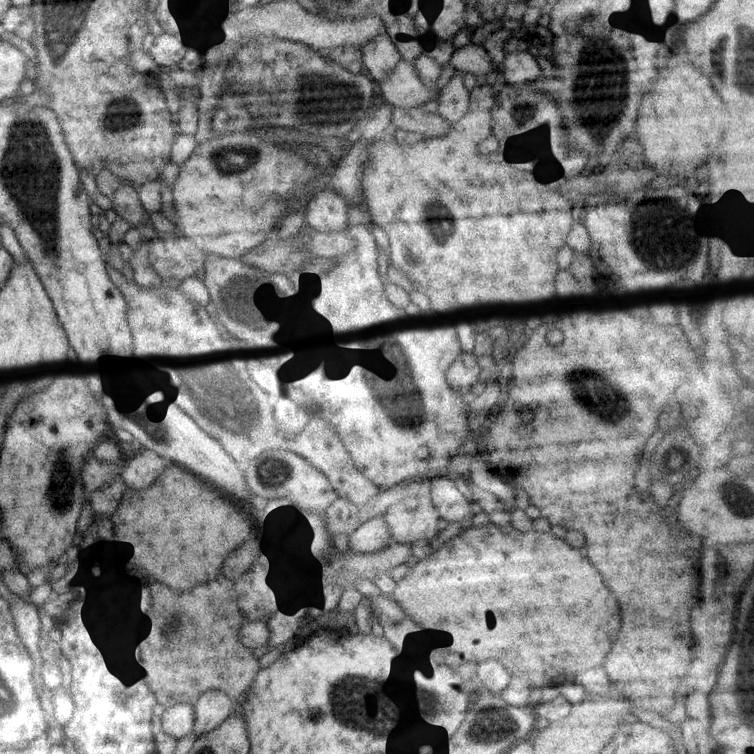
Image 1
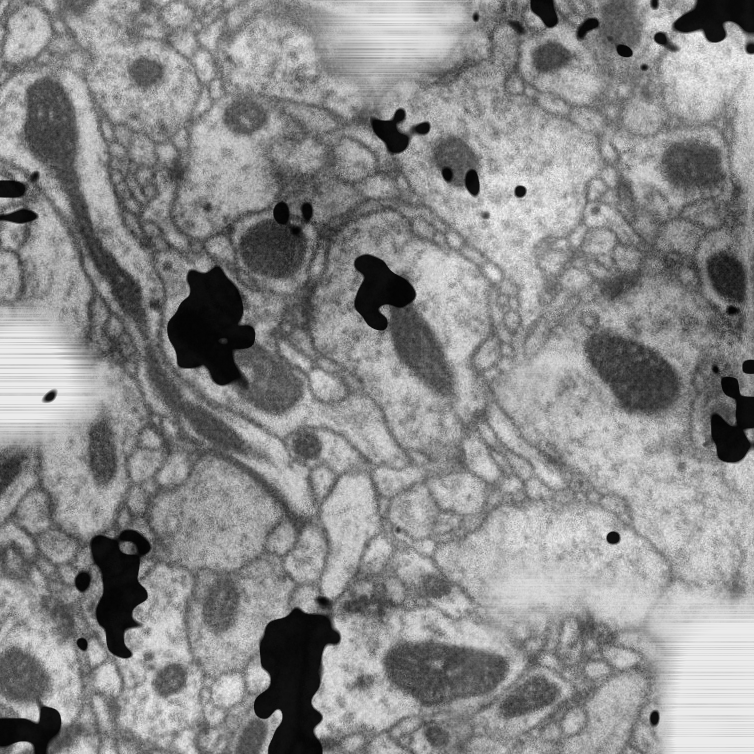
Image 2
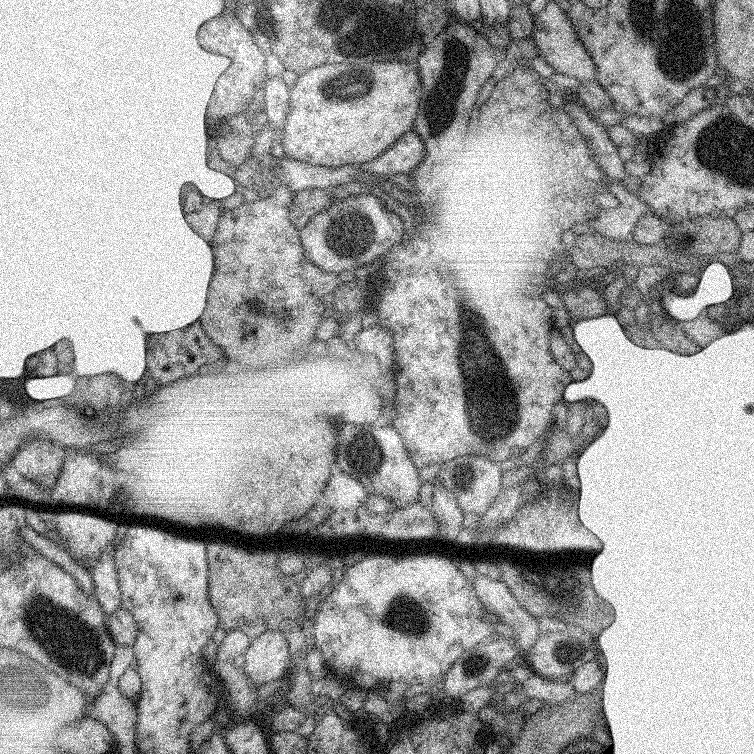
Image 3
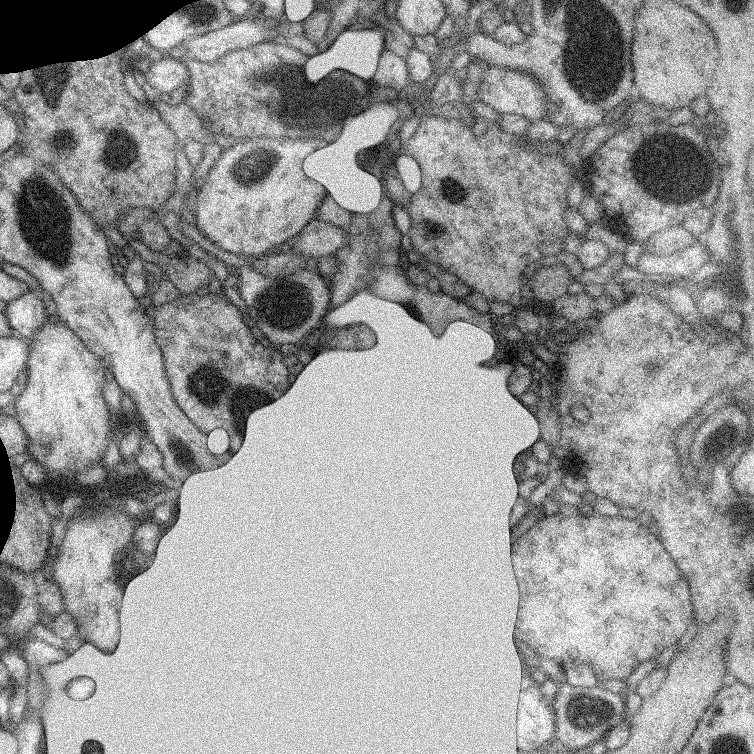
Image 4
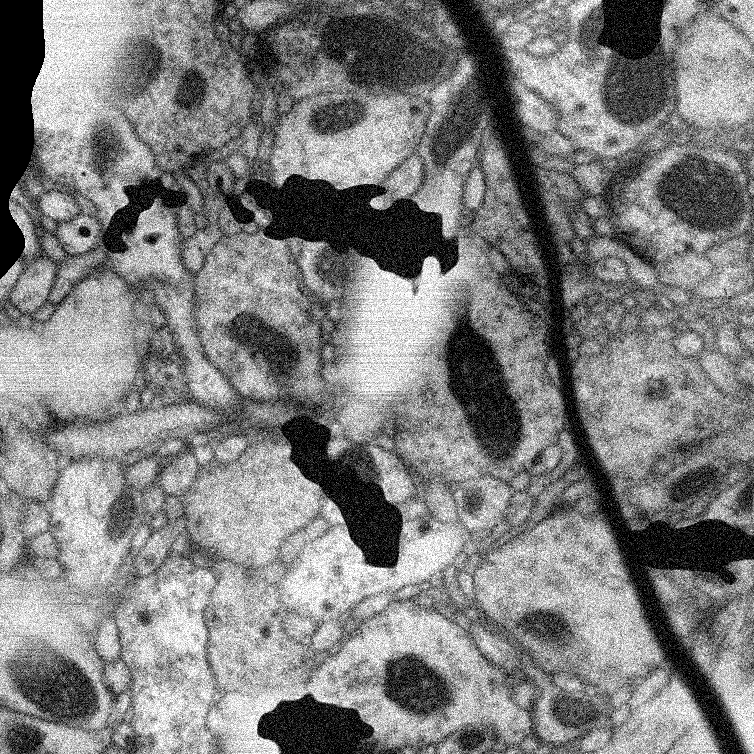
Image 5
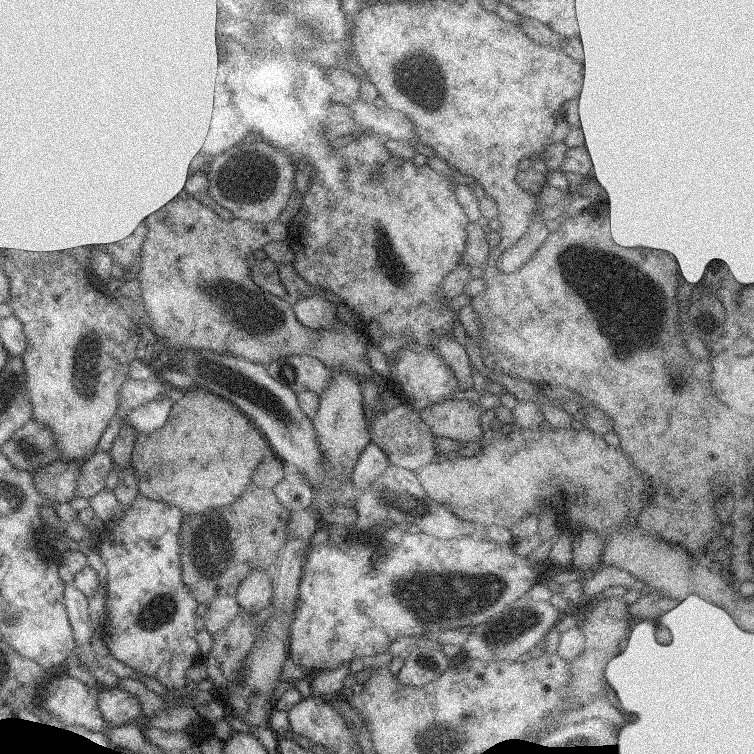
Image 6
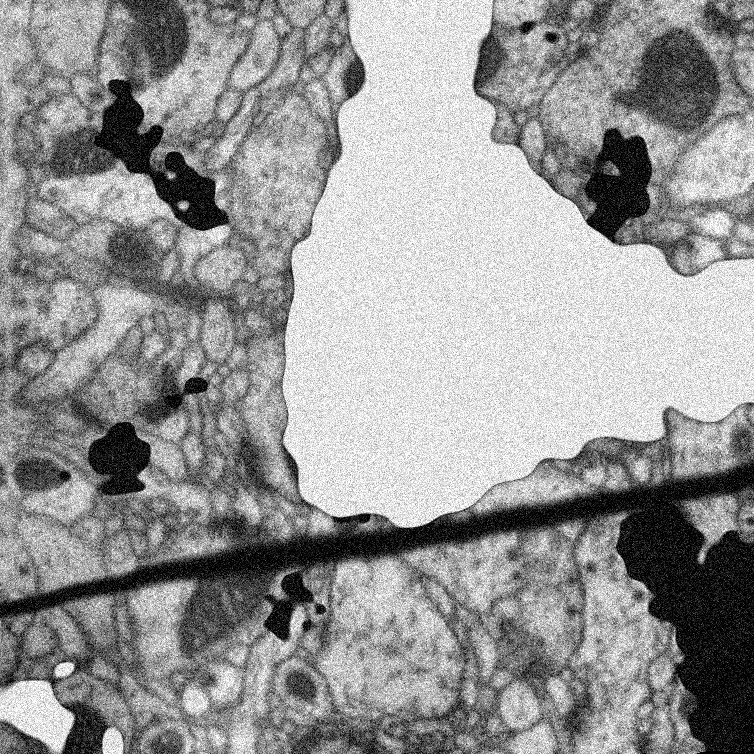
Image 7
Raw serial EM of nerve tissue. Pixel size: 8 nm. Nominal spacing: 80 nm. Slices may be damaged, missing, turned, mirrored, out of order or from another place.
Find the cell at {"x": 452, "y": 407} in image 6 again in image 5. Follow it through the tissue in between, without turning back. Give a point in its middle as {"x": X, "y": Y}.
{"x": 479, "y": 503}

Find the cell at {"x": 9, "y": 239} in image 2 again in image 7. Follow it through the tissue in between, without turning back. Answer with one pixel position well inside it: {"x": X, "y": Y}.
{"x": 698, "y": 258}

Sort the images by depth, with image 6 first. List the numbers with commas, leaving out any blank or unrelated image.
6, 2, 1, 4, 5, 3, 7

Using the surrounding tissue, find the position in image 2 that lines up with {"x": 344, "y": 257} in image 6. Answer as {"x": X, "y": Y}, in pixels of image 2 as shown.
{"x": 363, "y": 330}

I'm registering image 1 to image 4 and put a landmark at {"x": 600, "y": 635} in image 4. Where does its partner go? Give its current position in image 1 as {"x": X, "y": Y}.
{"x": 516, "y": 650}

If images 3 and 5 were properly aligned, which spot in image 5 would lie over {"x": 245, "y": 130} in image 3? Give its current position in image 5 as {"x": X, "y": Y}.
{"x": 240, "y": 162}

